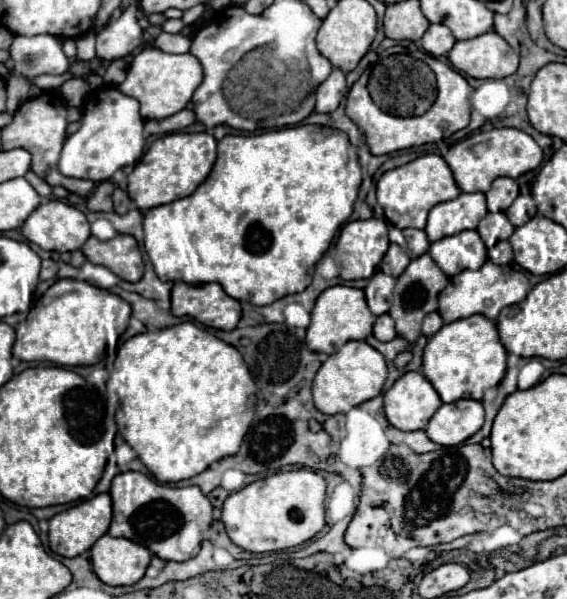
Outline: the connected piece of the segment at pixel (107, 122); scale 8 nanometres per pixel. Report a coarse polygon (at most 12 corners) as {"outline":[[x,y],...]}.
{"outline":[[91,92],[59,172],[103,182],[145,148],[139,102]]}

